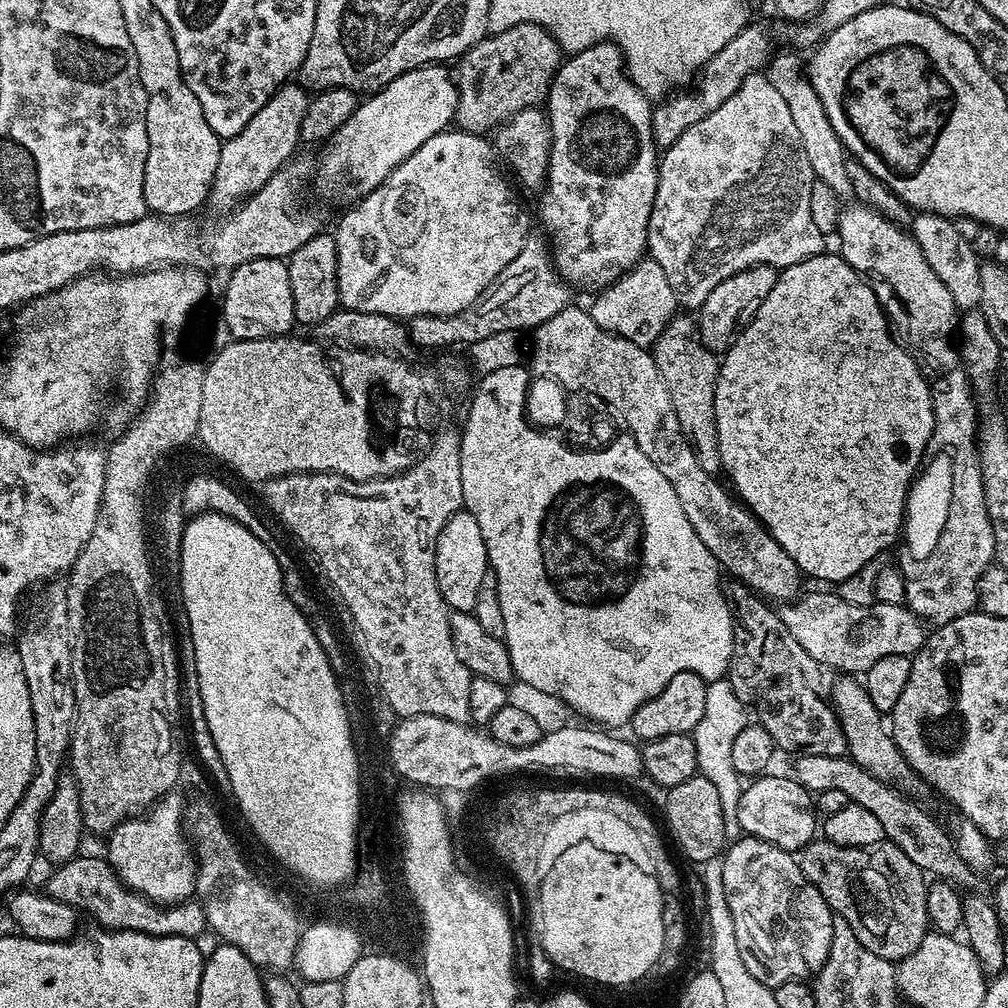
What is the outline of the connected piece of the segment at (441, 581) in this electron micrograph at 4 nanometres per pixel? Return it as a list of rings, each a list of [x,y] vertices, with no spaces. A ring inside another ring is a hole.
[[[467,510],[454,513],[446,526],[442,526],[442,534],[438,534],[436,543],[438,590],[442,590],[442,598],[452,612],[475,613],[478,590],[482,586],[482,578],[489,570],[486,542],[482,542],[482,530],[478,530],[478,522],[474,522]]]

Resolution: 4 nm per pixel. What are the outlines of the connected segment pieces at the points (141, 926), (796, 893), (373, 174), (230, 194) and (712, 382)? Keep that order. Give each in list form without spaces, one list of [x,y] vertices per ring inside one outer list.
[[[77,854],[73,860],[67,860],[65,864],[59,865],[56,872],[48,880],[47,895],[53,896],[58,902],[66,902],[72,908],[84,912],[96,912],[96,920],[101,929],[110,932],[137,932],[150,936],[181,936],[187,940],[195,940],[196,936],[208,928],[206,914],[202,910],[199,900],[189,898],[181,904],[156,904],[150,898],[146,898],[141,892],[135,892],[133,888],[121,882],[116,876],[116,871],[108,865],[107,859],[100,856],[84,856]]]
[[[741,835],[727,845],[722,856],[722,890],[726,890],[726,906],[730,906],[730,918],[734,918],[734,938],[738,938],[738,954],[767,988],[775,990],[782,982],[808,980],[815,977],[826,962],[830,952],[832,907],[822,894],[808,881],[800,861],[795,855],[765,840]]]
[[[425,64],[422,68],[415,68],[406,74],[402,74],[398,78],[394,78],[394,82],[390,82],[378,92],[373,92],[367,98],[361,99],[356,105],[354,114],[350,114],[350,118],[346,118],[346,122],[342,122],[342,126],[336,133],[328,139],[328,141],[319,149],[320,161],[316,164],[316,188],[324,196],[356,196],[355,198],[363,198],[368,193],[373,192],[378,186],[382,186],[388,181],[388,175],[395,170],[406,158],[410,158],[410,154],[414,154],[414,150],[418,150],[418,146],[422,146],[422,142],[426,142],[430,138],[434,138],[434,134],[445,131],[456,119],[456,107],[458,106],[458,92],[456,90],[455,79],[450,75],[449,69],[440,64]]]
[[[289,82],[279,88],[270,102],[266,102],[266,106],[262,106],[262,110],[258,110],[258,114],[254,114],[250,122],[246,122],[243,130],[221,143],[218,170],[214,174],[212,190],[207,198],[207,203],[210,206],[212,204],[216,214],[231,212],[245,198],[266,186],[268,179],[287,165],[284,163],[291,158],[296,144],[301,143],[300,127],[310,96],[297,84]]]
[[[677,314],[672,317],[666,330],[662,330],[662,334],[656,339],[654,355],[658,370],[662,374],[662,382],[666,382],[666,390],[670,390],[670,402],[674,406],[674,414],[678,414],[678,426],[682,426],[682,434],[686,442],[690,442],[694,450],[694,458],[698,458],[698,466],[702,466],[706,474],[719,477],[724,463],[722,450],[718,450],[718,422],[714,418],[714,394],[720,373],[720,360],[717,353],[710,351],[700,341],[700,330],[696,327],[695,319],[691,315]]]

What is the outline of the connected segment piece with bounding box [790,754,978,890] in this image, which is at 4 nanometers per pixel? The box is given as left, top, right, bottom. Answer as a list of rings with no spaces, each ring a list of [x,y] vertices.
[[[797,755],[790,769],[792,779],[798,781],[806,791],[819,794],[826,790],[842,790],[846,798],[853,804],[862,806],[882,822],[884,840],[898,846],[914,866],[932,878],[946,880],[964,890],[972,890],[976,884],[977,869],[969,866],[960,857],[951,831],[948,832],[938,824],[924,809],[918,808],[912,801],[902,796],[891,783],[862,769],[847,755],[843,756],[805,756]]]

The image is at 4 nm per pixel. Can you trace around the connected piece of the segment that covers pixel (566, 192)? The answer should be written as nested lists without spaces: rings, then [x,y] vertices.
[[[614,43],[595,44],[581,52],[573,52],[561,63],[556,77],[552,79],[552,85],[548,87],[546,97],[546,115],[548,117],[548,129],[552,135],[552,145],[548,155],[548,175],[542,185],[540,196],[540,224],[548,231],[547,239],[550,241],[552,263],[556,265],[556,271],[560,273],[564,283],[576,288],[593,288],[599,290],[613,284],[615,280],[621,280],[639,260],[645,259],[648,252],[648,223],[650,214],[654,208],[654,198],[658,190],[658,149],[652,133],[653,101],[645,96],[644,91],[638,87],[628,76],[628,69],[624,66],[624,55],[620,47]]]

